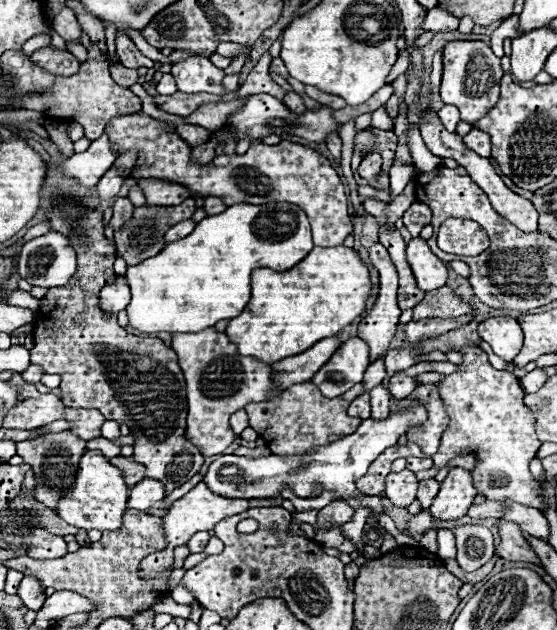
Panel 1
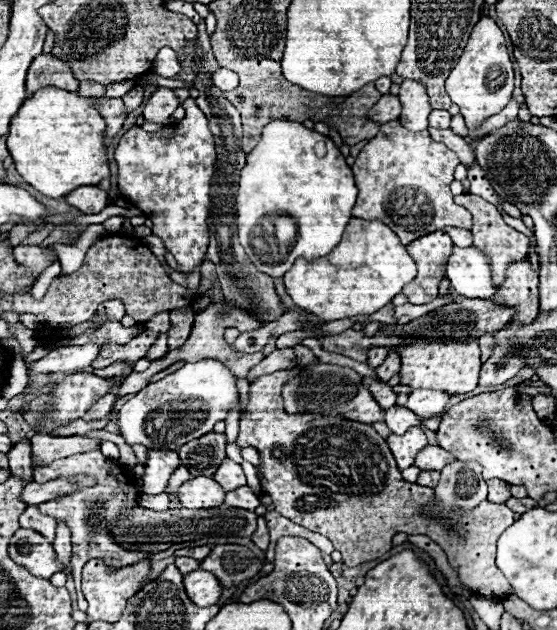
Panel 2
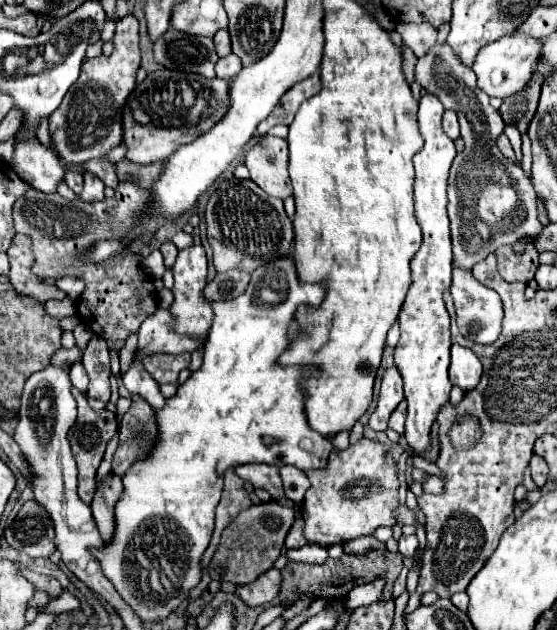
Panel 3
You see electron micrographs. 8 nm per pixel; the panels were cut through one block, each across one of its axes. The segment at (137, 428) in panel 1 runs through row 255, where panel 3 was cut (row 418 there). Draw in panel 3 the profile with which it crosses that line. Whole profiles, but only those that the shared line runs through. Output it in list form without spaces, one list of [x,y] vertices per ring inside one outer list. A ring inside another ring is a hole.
[[[72,388],[72,394],[78,402],[78,418],[76,418],[76,424],[68,430],[68,442],[72,444],[72,454],[74,454],[76,464],[78,464],[78,496],[84,500],[84,504],[90,504],[92,498],[94,498],[94,492],[96,492],[96,470],[102,462],[106,444],[118,432],[118,422],[116,422],[116,414],[112,414],[108,410],[94,412],[88,406],[88,400],[80,390]]]

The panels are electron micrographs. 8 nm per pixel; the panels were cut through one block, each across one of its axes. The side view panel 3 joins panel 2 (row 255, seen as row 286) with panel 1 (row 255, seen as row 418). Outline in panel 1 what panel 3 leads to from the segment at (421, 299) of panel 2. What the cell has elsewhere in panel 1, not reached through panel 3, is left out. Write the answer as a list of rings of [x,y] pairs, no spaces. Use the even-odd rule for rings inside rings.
[[[422,238],[410,240],[408,248],[406,248],[406,258],[408,258],[408,264],[414,272],[414,278],[420,286],[420,290],[430,292],[430,290],[442,288],[446,284],[448,270],[444,266],[444,262],[436,254],[432,254],[426,240],[422,240]]]

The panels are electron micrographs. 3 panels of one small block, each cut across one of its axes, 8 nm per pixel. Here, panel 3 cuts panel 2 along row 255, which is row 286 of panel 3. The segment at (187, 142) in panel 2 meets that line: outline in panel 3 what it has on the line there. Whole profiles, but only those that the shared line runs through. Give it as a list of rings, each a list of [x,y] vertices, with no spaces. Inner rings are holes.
[[[194,244],[190,248],[184,248],[178,252],[176,264],[172,266],[174,274],[174,302],[170,304],[168,312],[172,316],[172,330],[176,330],[182,336],[208,336],[214,312],[210,302],[204,298],[204,286],[206,286],[206,252],[200,244]]]

